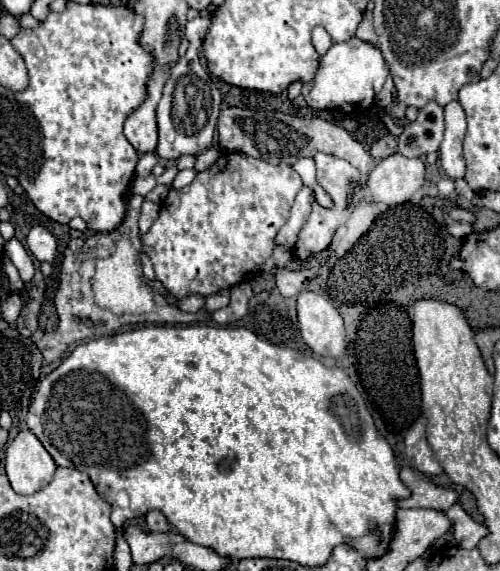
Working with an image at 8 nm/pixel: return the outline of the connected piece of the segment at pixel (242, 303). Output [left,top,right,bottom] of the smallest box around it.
[210,283,252,325]

